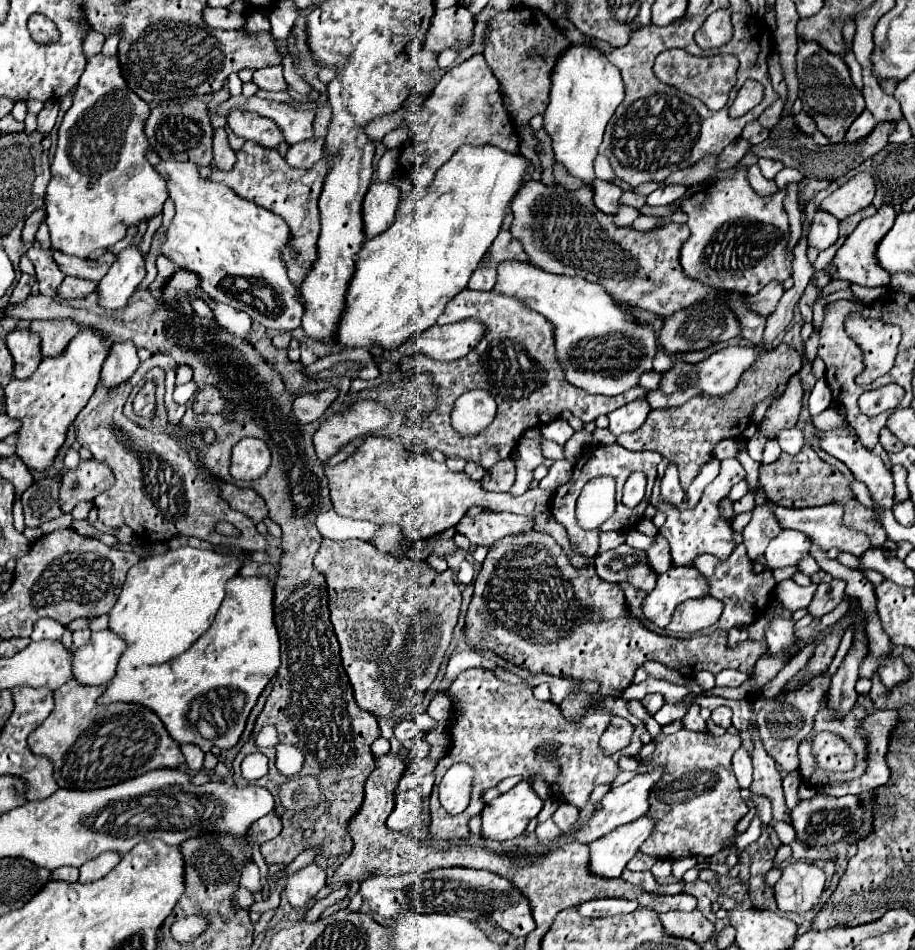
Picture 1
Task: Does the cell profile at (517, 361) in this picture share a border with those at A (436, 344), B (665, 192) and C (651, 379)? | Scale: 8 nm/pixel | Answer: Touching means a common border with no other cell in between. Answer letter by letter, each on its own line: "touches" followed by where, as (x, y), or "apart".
A: touches (482, 335)
B: apart
C: touches (643, 387)

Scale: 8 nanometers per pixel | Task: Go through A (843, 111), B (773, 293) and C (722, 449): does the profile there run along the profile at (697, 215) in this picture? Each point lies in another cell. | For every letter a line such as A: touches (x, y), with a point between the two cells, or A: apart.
A: apart
B: touches (764, 286)
C: apart

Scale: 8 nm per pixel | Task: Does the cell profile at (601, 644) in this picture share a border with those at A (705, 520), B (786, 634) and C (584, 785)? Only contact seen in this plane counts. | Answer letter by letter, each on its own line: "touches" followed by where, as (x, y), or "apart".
A: apart
B: touches (766, 645)
C: touches (584, 709)

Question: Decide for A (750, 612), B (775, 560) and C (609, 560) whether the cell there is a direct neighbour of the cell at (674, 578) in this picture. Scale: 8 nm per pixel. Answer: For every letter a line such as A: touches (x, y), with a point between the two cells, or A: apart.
A: touches (704, 576)
B: apart
C: touches (655, 584)

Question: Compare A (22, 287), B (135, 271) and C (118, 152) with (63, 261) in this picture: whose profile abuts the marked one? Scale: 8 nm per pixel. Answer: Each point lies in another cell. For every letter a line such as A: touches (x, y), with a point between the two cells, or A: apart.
A: apart
B: touches (108, 269)
C: touches (70, 254)

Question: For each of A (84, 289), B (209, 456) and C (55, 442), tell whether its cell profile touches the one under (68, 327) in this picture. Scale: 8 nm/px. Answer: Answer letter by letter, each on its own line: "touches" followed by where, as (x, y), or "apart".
A: apart
B: touches (59, 318)
C: touches (66, 347)

